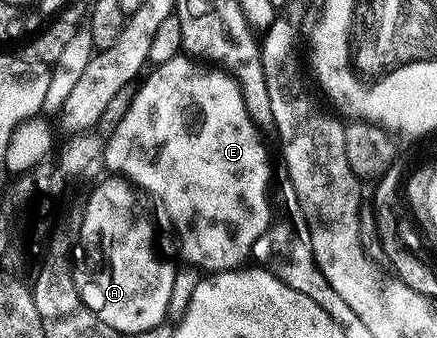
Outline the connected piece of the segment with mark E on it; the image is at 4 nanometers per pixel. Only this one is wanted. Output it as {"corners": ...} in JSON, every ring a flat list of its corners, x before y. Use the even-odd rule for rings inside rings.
{"corners":[[179,55,168,59,168,63,153,66,141,78,128,111,106,139,101,160,106,161,111,174,125,177,162,200,178,232,183,262,201,271,221,273,224,269,239,268,250,248,267,236,272,225,270,157,261,136,244,107,242,92,233,77,219,68,203,67,197,60]]}

